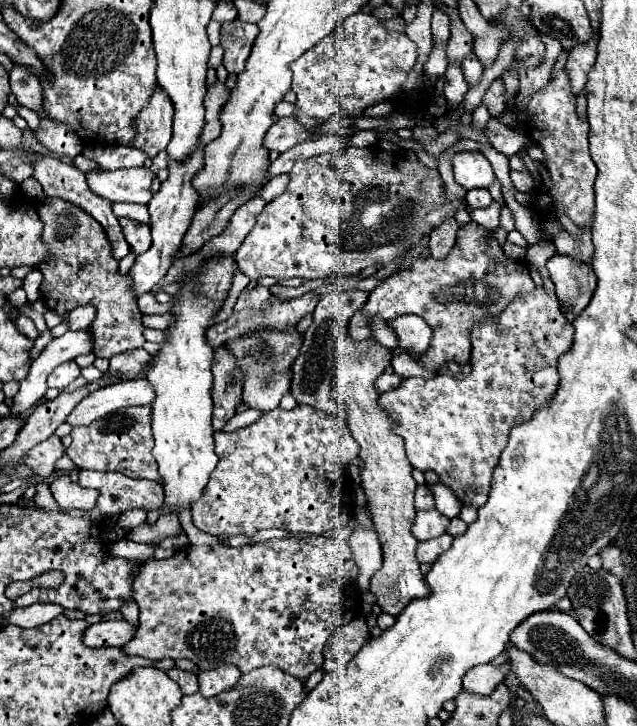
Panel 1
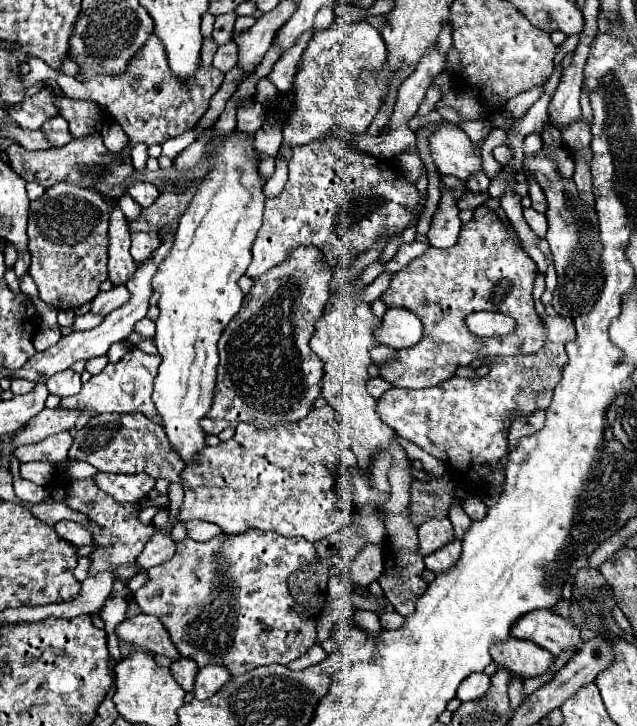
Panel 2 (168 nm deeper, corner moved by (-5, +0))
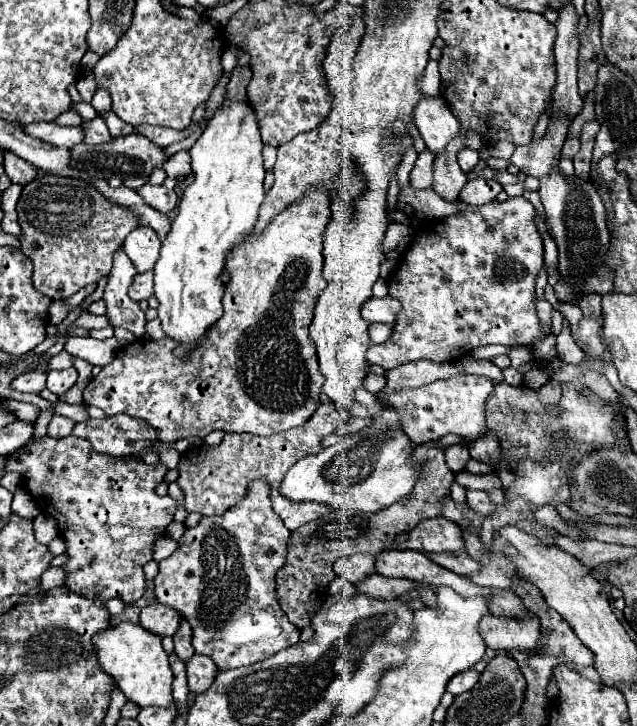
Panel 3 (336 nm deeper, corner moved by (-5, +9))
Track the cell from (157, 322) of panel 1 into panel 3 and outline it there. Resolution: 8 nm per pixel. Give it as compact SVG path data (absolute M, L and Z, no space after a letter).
M119 248L113 254L113 268L103 292L103 300L107 304L107 318L111 320L111 324L115 328L117 326L127 328L137 338L141 338L145 334L145 324L147 324L145 312L139 308L137 302L133 302L127 296L127 288L135 276L137 270L133 268L133 262L125 254L125 250Z

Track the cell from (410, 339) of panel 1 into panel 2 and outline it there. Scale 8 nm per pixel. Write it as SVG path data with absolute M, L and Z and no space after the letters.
M387 309L381 325L373 329L373 335L379 343L385 343L393 349L413 347L421 339L423 325L419 317L407 309Z

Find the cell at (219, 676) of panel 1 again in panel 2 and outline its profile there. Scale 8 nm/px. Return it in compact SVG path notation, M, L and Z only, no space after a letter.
M209 665L209 667L201 667L197 677L195 677L195 689L193 689L193 695L199 699L199 701L205 701L207 697L215 695L223 685L225 681L229 679L229 671L227 669L221 669L221 665Z

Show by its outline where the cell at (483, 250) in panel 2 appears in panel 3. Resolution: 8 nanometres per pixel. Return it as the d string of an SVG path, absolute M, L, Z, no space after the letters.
M517 196L517 198L509 198L507 202L487 202L483 206L469 206L465 202L459 202L459 212L455 216L447 216L443 220L434 220L430 223L431 227L425 232L420 233L411 246L407 248L407 252L403 254L403 262L401 262L401 268L387 280L387 286L389 286L389 296L397 298L401 304L403 304L403 310L393 326L393 334L387 342L383 344L377 344L377 346L371 346L367 350L367 362L369 364L377 364L381 366L383 370L391 370L391 368L397 368L397 366L403 366L403 364L409 364L409 362L419 362L419 360L431 360L431 362L455 362L463 356L467 356L473 348L477 346L485 346L485 344L503 344L503 346L531 346L535 338L541 336L543 328L541 328L541 322L539 322L539 316L537 316L537 310L535 310L535 278L537 278L537 272L539 268L543 266L543 242L541 242L541 236L535 228L535 208L529 200L525 200L523 196Z

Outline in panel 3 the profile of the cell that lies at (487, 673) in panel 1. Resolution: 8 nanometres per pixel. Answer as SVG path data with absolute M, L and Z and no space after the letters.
M465 670L465 672L459 672L459 674L455 674L451 680L449 680L449 684L447 684L447 690L451 692L451 694L463 694L463 692L467 692L469 688L473 688L473 684L477 684L477 680L481 678L481 674L477 672L477 670Z

